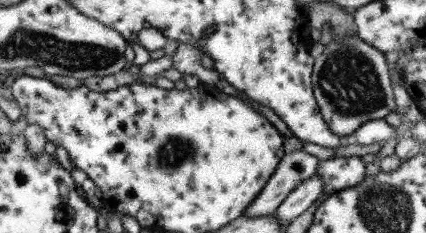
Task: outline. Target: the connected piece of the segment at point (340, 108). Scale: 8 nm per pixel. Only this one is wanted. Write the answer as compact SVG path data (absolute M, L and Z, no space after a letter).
M357 35L338 37L324 45L322 53L313 60L310 80L321 117L332 133L338 136L349 135L363 122L383 119L388 112L397 108L392 95L387 64L383 52L366 44Z

